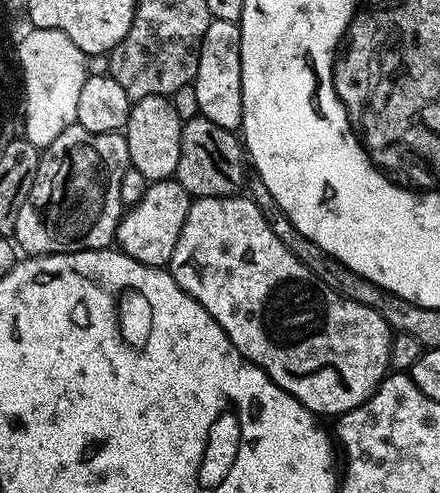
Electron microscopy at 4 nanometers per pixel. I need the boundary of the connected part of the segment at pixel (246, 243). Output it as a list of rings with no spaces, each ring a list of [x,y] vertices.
[[[246,195],[200,196],[192,199],[191,209],[185,218],[185,226],[181,226],[181,234],[177,238],[177,246],[171,255],[169,271],[181,291],[192,296],[201,306],[205,306],[205,310],[209,310],[209,314],[222,326],[225,334],[233,342],[233,346],[237,346],[237,350],[245,359],[258,366],[271,381],[277,386],[281,386],[281,390],[285,390],[293,398],[297,398],[297,402],[304,404],[310,412],[315,413],[316,417],[324,418],[323,416],[332,416],[332,418],[338,418],[349,410],[360,408],[377,391],[383,377],[388,375],[391,368],[393,330],[385,322],[385,318],[381,318],[381,314],[377,314],[377,310],[373,310],[369,306],[361,306],[361,302],[347,300],[344,296],[339,296],[333,290],[326,288],[285,247],[281,242],[281,238],[277,238],[277,234],[273,234],[273,230],[263,216],[261,209]]]

